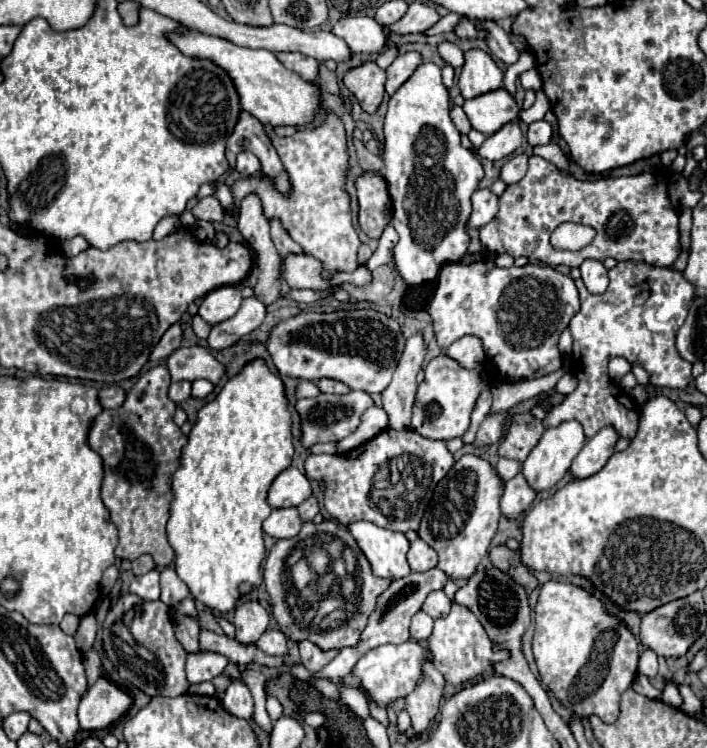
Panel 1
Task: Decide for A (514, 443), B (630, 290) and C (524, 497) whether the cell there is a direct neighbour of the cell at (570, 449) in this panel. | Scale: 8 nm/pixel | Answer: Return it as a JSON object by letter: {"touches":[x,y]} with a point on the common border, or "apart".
{"A":{"touches":[535,446]},"B":{"touches":[571,420]},"C":{"touches":[530,484]}}

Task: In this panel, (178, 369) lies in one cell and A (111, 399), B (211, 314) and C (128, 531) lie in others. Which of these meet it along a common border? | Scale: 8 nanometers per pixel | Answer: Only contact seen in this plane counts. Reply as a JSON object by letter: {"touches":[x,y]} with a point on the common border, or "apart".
{"A":"apart","B":"apart","C":{"touches":[169,371]}}

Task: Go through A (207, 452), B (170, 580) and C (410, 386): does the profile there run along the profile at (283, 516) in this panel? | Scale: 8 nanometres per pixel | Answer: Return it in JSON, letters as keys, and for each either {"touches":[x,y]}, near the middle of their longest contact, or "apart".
{"A":{"touches":[264,520]},"B":"apart","C":"apart"}

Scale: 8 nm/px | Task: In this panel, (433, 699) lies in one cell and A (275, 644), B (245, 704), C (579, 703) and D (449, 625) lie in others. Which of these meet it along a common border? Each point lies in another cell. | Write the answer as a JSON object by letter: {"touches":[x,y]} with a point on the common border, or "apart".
{"A":"apart","B":"apart","C":"apart","D":{"touches":[440,672]}}

